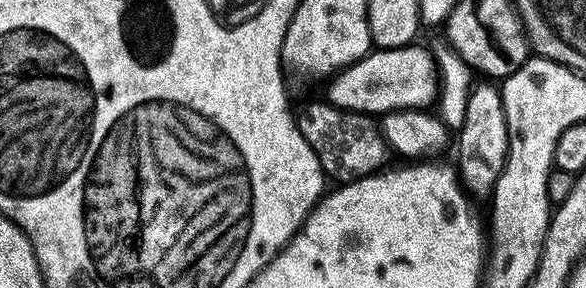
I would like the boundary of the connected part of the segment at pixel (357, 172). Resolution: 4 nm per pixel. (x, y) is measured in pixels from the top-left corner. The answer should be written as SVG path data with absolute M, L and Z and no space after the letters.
M329 103L310 104L304 112L300 112L297 117L297 124L302 130L303 136L310 143L311 148L318 154L319 161L322 162L325 175L329 179L336 179L337 183L352 183L364 180L366 177L377 175L386 165L385 162L390 157L390 149L384 141L381 129L369 117L359 113L346 112L330 106Z

